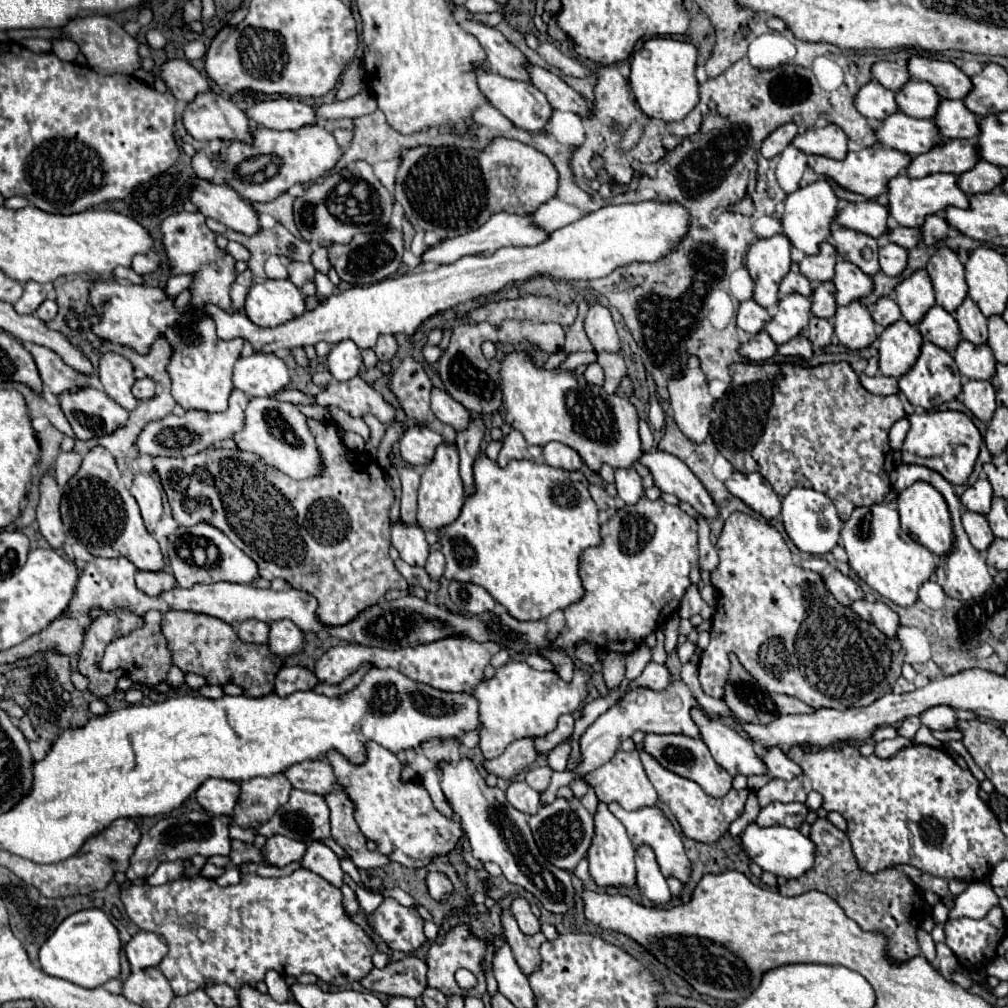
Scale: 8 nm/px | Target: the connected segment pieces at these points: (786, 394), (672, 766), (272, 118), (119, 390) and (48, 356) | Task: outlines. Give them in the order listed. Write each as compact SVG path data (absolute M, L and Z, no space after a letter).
M846 361L824 363L824 365L816 365L816 367L804 367L804 365L798 365L798 363L734 363L734 365L730 365L730 377L732 377L732 383L730 383L728 391L724 393L724 397L720 397L714 403L714 417L712 417L710 435L712 435L712 441L718 447L718 451L734 465L734 469L738 469L742 473L750 473L750 471L762 473L762 477L772 485L772 489L782 497L792 487L808 487L808 489L814 489L814 491L822 491L824 495L828 495L834 501L842 521L846 521L850 517L854 507L884 501L884 497L890 493L888 473L894 469L892 447L888 445L888 431L898 419L902 419L906 415L898 395L882 397L882 395L874 395L874 393L866 391L860 383L858 373Z
M648 733L646 739L644 739L644 749L654 759L658 759L658 763L662 767L666 767L668 771L672 771L672 773L676 773L680 777L696 781L712 797L724 797L732 789L732 775L712 759L712 755L708 753L708 747L704 745L702 739L694 739L694 737L688 737L688 735L656 735L656 733Z
M288 97L258 101L246 109L246 115L250 115L256 125L280 131L298 129L314 121L314 109L310 105Z
M112 351L102 353L98 373L100 373L100 383L108 393L108 397L112 397L118 405L122 405L128 411L136 407L138 401L130 393L130 387L136 381L134 367L126 357Z
M30 345L30 353L38 365L38 373L44 381L44 385L54 393L60 395L62 391L74 391L82 385L90 383L90 377L76 373L70 369L58 353L54 353L48 347L42 345Z

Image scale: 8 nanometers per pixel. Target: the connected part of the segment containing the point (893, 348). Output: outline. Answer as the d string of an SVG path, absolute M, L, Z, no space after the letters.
M904 319L892 323L878 335L880 371L888 377L904 375L916 361L922 345L920 331Z

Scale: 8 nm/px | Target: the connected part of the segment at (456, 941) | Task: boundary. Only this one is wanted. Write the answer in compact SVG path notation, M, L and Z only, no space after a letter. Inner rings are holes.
M462 923L462 925L456 925L452 929L448 929L444 933L444 937L440 941L434 941L428 949L428 957L426 957L426 963L428 963L428 985L430 987L436 987L440 989L446 997L452 997L452 995L460 995L460 997L478 997L482 999L482 995L486 993L486 981L484 981L484 969L482 969L482 961L486 957L486 949L488 949L488 941L486 939L478 939L470 925L468 923ZM460 967L466 967L470 969L476 977L478 977L478 985L470 991L466 989L460 989L456 985L456 979L454 979L454 973L460 969Z

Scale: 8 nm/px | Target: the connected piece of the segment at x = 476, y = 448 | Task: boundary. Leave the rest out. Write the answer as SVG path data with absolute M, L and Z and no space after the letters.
M472 417L464 431L458 431L456 445L460 451L460 477L464 481L466 493L474 491L474 477L472 477L472 463L480 453L480 441L484 437L484 421L480 417Z

